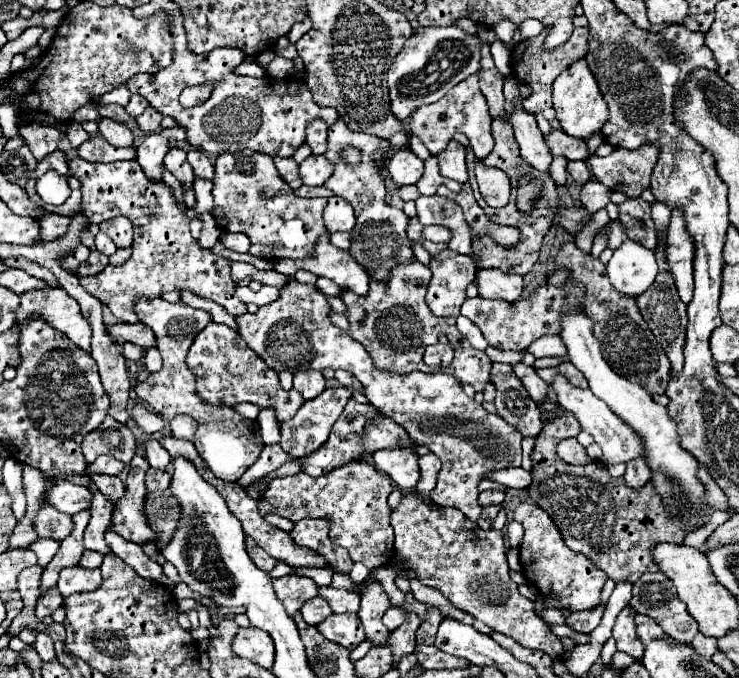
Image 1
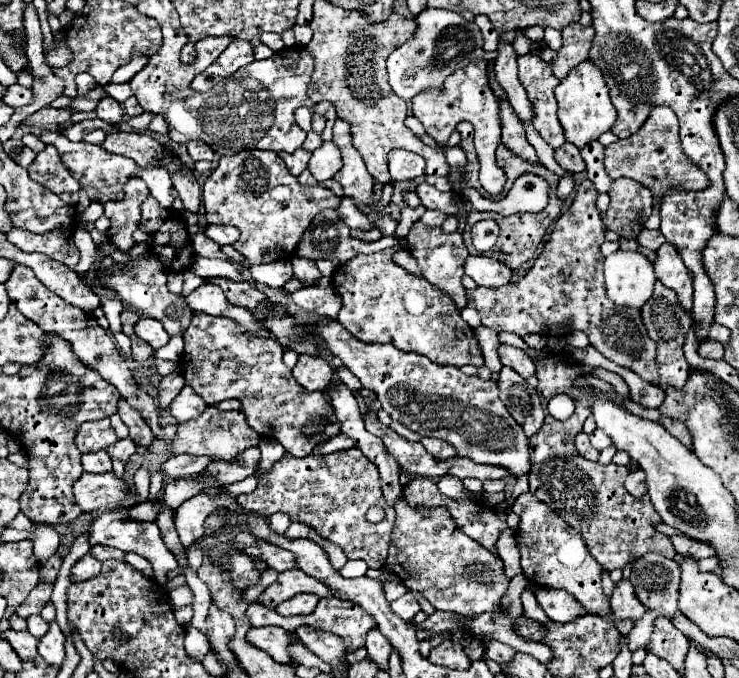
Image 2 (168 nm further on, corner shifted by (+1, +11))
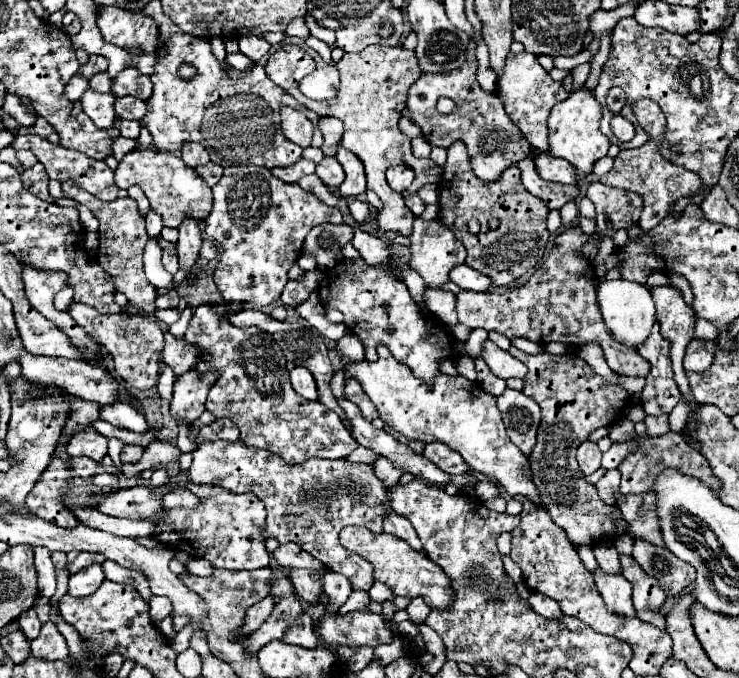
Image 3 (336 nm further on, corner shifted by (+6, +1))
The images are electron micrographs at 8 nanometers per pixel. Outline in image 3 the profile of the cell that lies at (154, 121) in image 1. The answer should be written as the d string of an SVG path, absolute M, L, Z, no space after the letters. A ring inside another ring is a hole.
M120 136L120 138L116 138L114 142L112 142L112 150L114 150L114 158L116 160L120 160L126 152L130 152L130 150L134 150L138 146L138 142L136 140L132 140L132 138L124 138L124 136Z

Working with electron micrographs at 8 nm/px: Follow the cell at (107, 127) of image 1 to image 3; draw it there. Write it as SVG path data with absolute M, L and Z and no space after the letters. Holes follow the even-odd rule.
M86 90L84 96L80 98L84 114L98 126L98 128L112 128L116 124L116 114L114 114L114 94L98 94L92 90Z

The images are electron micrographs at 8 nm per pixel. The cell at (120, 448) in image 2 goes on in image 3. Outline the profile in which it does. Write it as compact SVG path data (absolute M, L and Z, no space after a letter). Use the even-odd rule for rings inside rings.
M126 444L122 448L122 462L138 462L142 452L144 452L142 446L130 446L130 444Z

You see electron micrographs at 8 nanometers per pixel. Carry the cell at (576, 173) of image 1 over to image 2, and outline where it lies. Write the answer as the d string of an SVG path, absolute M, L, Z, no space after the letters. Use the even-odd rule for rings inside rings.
M563 144L561 148L557 148L555 150L555 160L561 168L565 168L571 174L585 170L585 162L581 158L579 148L575 148L575 144Z

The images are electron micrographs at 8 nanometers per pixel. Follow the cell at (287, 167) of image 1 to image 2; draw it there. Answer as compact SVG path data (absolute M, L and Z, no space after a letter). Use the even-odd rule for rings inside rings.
M299 148L299 150L295 150L293 154L279 152L279 156L281 156L281 158L283 158L283 162L287 164L289 172L291 172L293 176L299 176L299 174L301 174L301 172L307 168L307 160L311 158L311 152L307 152L307 150Z

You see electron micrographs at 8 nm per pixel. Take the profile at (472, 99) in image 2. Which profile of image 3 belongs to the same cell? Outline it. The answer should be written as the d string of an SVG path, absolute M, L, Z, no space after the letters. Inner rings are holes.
M470 42L468 58L464 62L462 70L454 70L450 74L422 74L410 86L406 108L408 108L412 122L420 126L420 130L430 146L448 148L454 140L466 142L468 154L470 154L470 166L472 166L474 174L480 180L490 182L494 178L500 178L504 168L512 166L516 162L516 158L534 156L534 154L532 154L532 146L526 142L526 138L522 138L522 132L518 130L518 126L514 126L514 122L504 112L500 98L496 94L484 92L480 88L480 84L476 80L474 50L476 50L476 42ZM440 96L448 96L456 102L456 108L452 114L440 114L436 110L436 100ZM486 144L490 148L488 152L484 150Z

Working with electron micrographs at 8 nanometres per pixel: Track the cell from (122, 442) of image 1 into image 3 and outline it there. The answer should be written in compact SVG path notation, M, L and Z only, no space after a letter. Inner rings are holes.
M82 430L82 434L74 434L66 446L68 456L88 456L94 462L100 462L108 452L108 438L96 430Z

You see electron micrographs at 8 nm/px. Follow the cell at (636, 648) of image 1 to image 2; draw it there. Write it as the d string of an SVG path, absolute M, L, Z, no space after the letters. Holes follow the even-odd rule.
M619 580L611 594L611 610L617 620L639 620L645 614L645 606L637 600L629 580Z

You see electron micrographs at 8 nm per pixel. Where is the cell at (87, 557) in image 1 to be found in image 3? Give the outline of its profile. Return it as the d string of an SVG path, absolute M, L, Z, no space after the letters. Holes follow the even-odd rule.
M110 560L102 562L102 570L104 570L108 580L118 582L118 584L130 584L130 586L134 586L142 594L142 598L150 600L152 592L150 592L150 586L148 586L146 578L142 578L142 574L138 574L134 570L126 570L126 568L118 566L116 562L110 562Z

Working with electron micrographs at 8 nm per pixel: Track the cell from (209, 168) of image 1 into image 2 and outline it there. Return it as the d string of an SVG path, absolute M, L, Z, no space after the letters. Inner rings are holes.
M189 142L187 152L195 162L197 160L213 160L213 150L205 142Z

